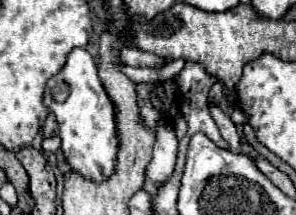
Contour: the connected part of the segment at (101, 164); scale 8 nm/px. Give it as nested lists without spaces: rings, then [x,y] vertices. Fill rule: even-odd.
[[[76,47],[74,51],[70,51],[64,69],[48,81],[44,103],[48,105],[48,109],[56,115],[60,123],[60,137],[62,137],[60,149],[70,169],[90,181],[102,181],[114,175],[116,153],[118,153],[116,109],[98,77],[98,63],[86,49]],[[62,81],[70,87],[70,93],[64,103],[58,103],[52,99],[52,89]]]

